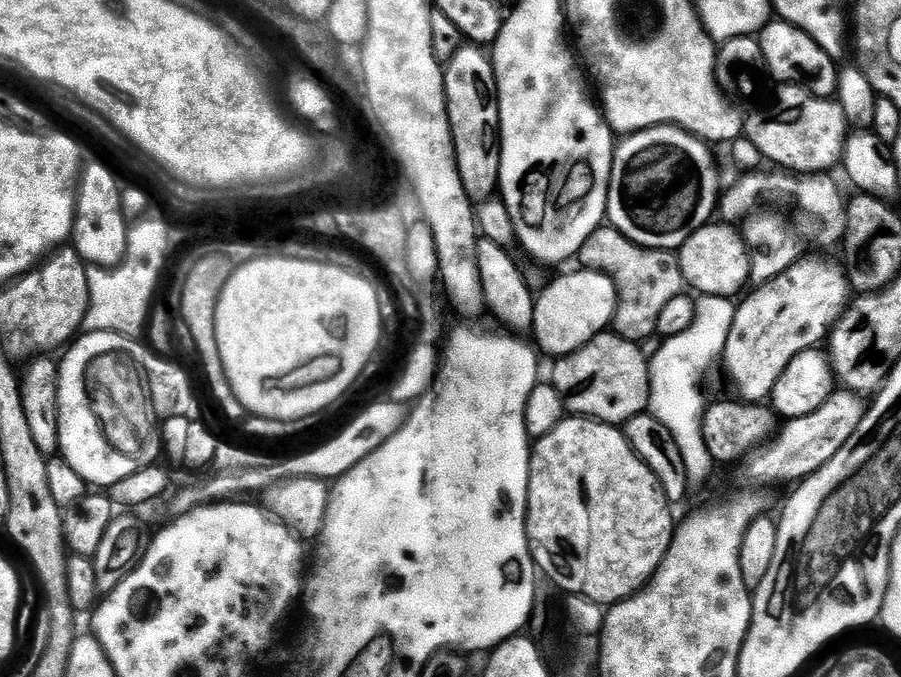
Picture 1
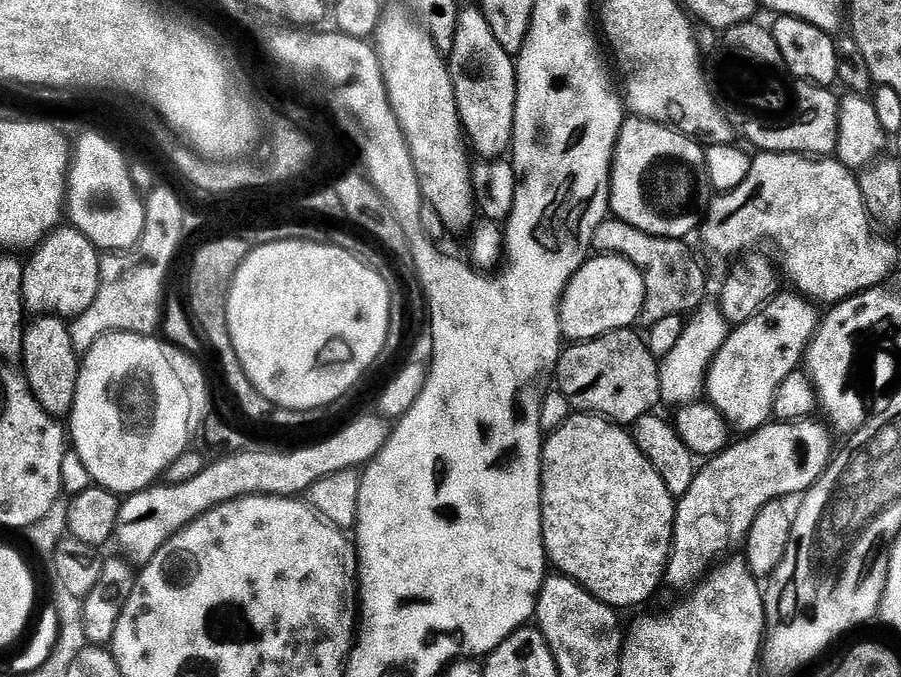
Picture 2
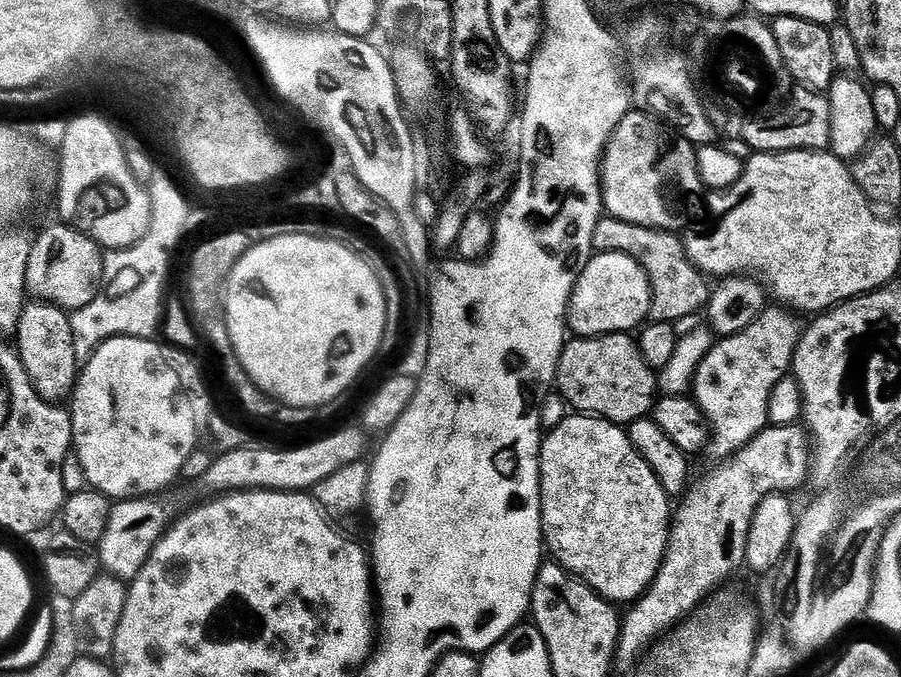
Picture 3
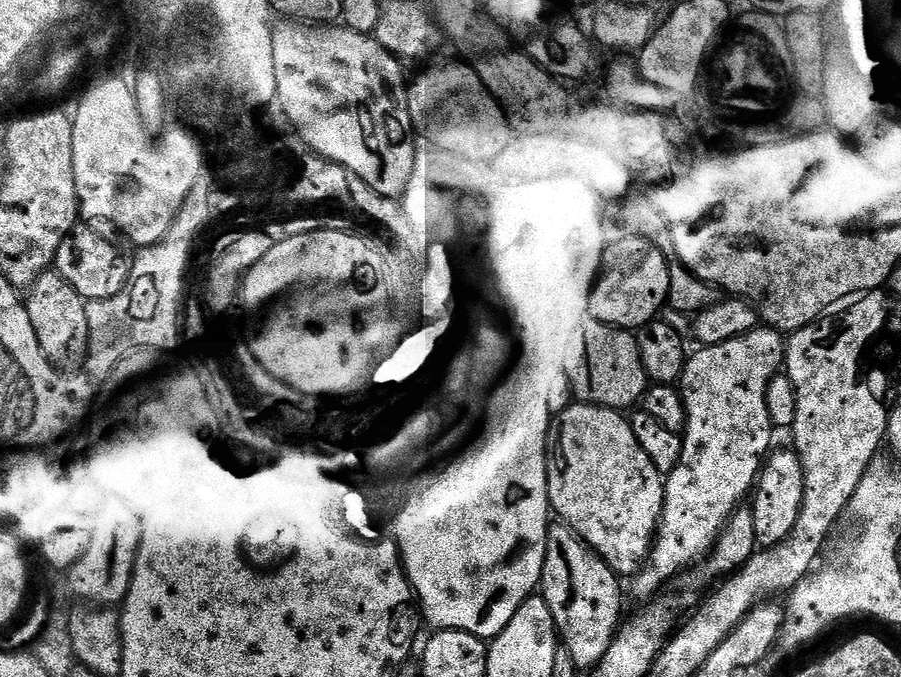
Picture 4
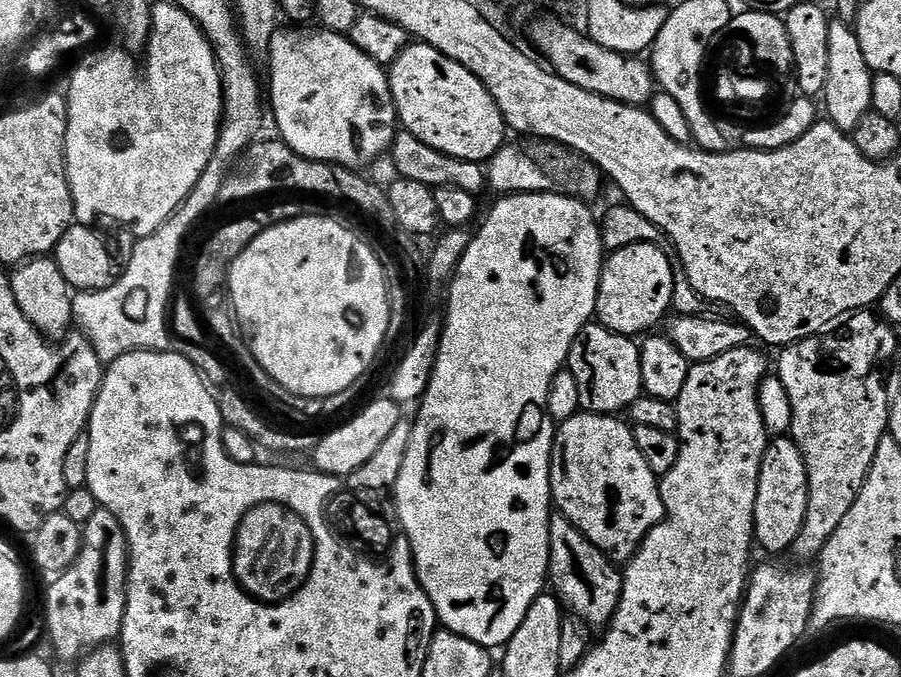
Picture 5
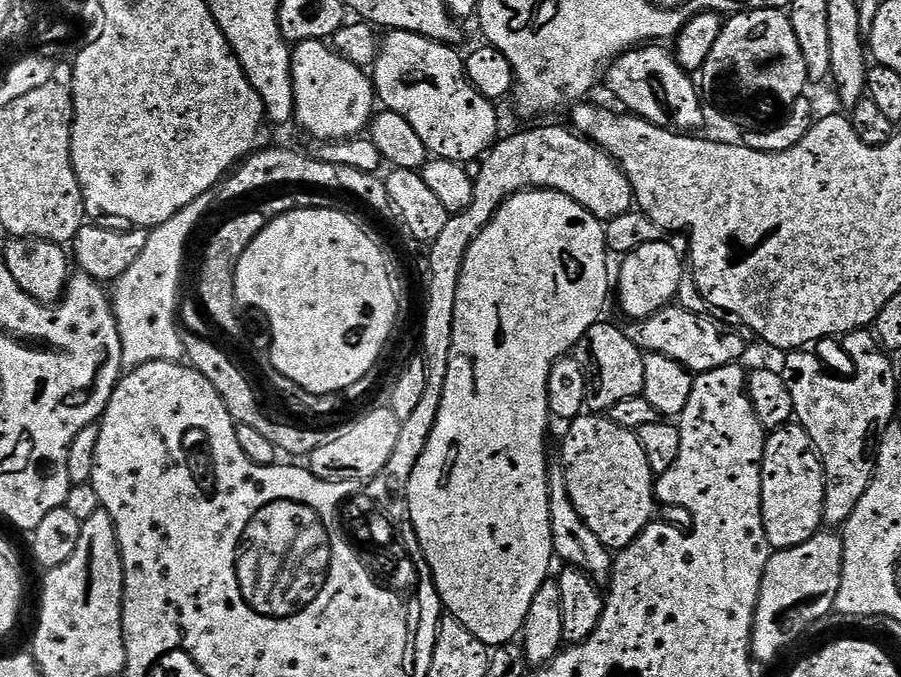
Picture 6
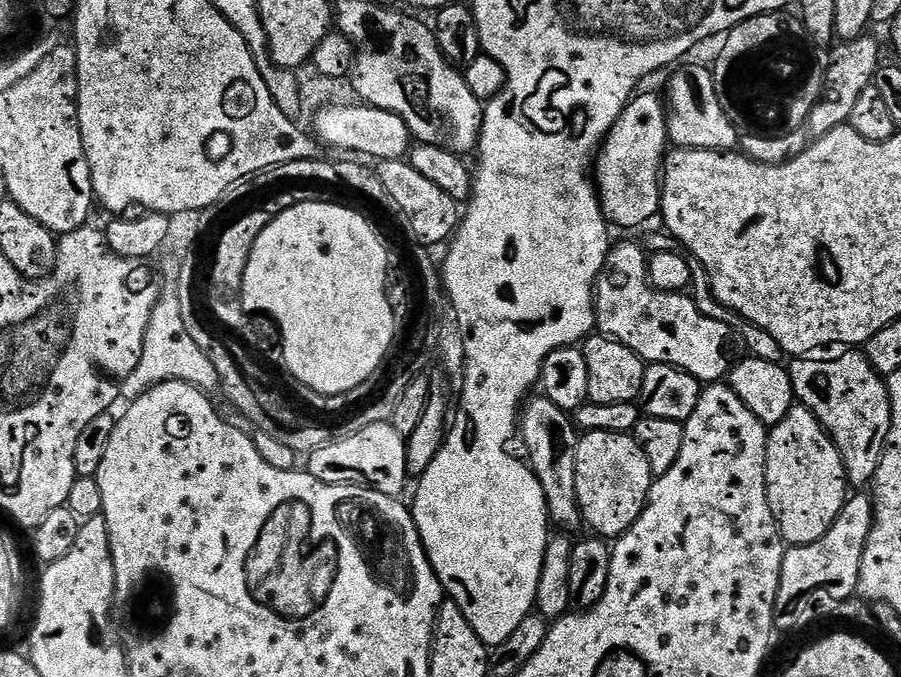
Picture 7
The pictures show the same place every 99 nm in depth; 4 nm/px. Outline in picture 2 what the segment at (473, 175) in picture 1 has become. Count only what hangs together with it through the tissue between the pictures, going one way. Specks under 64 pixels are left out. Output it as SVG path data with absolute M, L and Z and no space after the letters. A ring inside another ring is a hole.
M461 11L454 50L450 53L450 71L454 98L458 102L460 124L464 127L467 143L474 149L475 155L477 152L484 160L507 157L512 146L516 113L516 62L513 53L506 51L498 42L498 38L494 38L494 32L490 30L486 18L481 16L479 11Z

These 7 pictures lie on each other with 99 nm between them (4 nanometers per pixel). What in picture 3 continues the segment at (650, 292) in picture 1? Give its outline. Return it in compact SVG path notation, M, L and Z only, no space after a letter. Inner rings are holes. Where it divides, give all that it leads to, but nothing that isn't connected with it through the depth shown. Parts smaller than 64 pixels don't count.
M605 215L598 222L595 234L596 247L600 252L628 252L639 258L652 275L656 291L654 316L660 322L681 322L687 316L709 307L714 295L713 289L708 289L709 277L705 276L684 250L684 241L675 231L661 230L638 226L634 222L622 222L618 218Z

